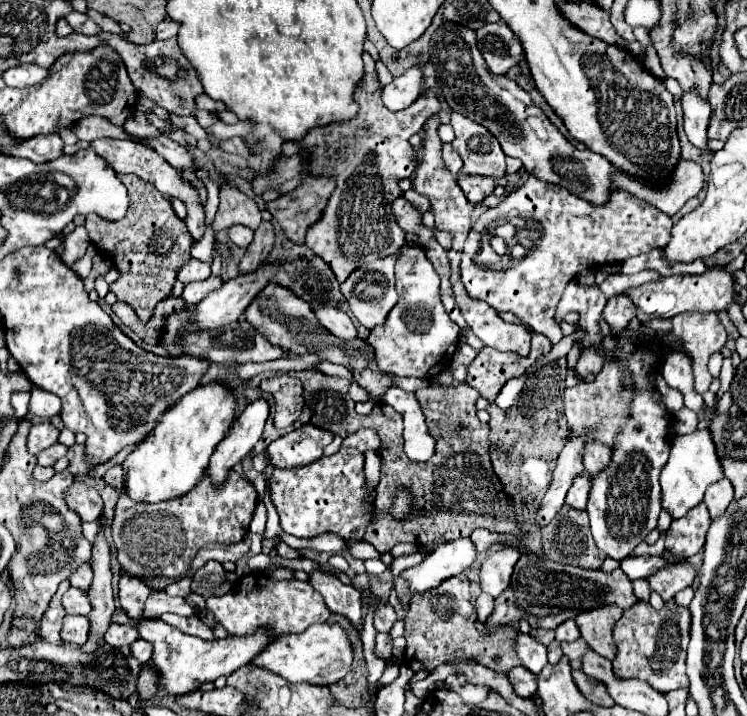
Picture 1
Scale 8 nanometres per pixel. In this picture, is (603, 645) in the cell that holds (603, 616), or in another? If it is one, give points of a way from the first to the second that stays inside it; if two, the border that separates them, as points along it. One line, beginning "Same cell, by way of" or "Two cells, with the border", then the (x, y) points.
Same cell, by way of (599, 631)

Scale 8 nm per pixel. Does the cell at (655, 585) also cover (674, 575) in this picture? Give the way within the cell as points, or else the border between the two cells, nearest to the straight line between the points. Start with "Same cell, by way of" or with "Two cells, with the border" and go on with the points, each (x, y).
Same cell, by way of (663, 577)

